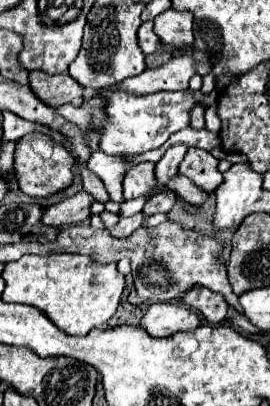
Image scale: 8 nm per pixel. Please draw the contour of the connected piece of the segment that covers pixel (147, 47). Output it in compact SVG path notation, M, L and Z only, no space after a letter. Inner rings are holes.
M146 21L146 23L140 25L140 29L138 29L138 43L140 43L140 49L144 51L144 55L154 53L160 47L160 39L152 31L152 21Z

